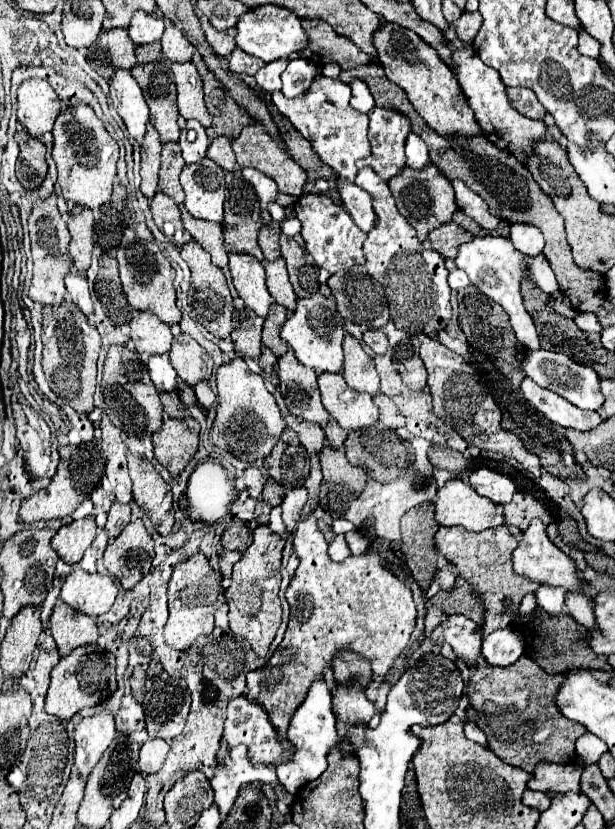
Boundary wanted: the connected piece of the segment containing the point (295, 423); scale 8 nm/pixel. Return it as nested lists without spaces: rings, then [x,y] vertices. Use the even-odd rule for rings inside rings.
[[[286,416],[288,426],[298,434],[300,444],[310,452],[310,454],[318,454],[324,446],[326,446],[326,434],[318,424],[310,424],[304,422],[296,416]]]

